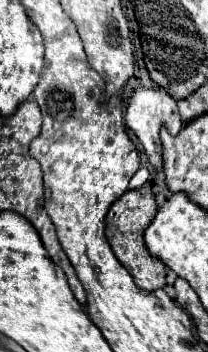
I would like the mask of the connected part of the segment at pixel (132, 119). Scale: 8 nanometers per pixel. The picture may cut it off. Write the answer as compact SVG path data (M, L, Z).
M138 88L130 98L124 122L136 134L140 144L144 146L144 152L148 154L148 162L154 166L156 172L160 172L162 170L162 144L160 144L158 132L162 126L166 126L168 132L172 136L176 136L182 128L182 120L180 120L180 114L176 110L176 102L172 100L172 96L160 88Z

